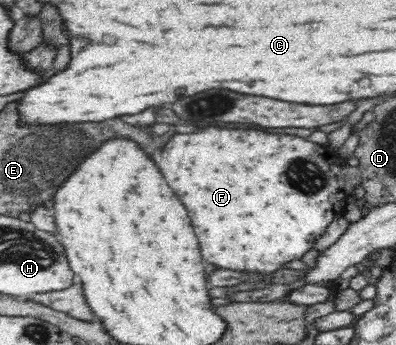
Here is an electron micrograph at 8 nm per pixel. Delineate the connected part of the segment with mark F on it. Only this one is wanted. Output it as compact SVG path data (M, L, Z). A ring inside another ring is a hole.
M205 126L199 130L193 130L189 134L173 134L169 142L161 150L161 162L159 168L167 180L167 184L175 190L175 194L183 200L185 208L191 216L191 226L195 230L195 236L199 240L201 254L207 262L239 271L259 271L261 273L273 273L279 270L282 263L287 261L299 260L303 254L311 250L313 243L323 232L325 228L344 213L347 202L351 194L345 192L343 180L337 178L331 170L331 166L343 166L342 162L333 164L333 160L341 161L341 157L331 146L319 145L312 141L293 136L293 134L269 134L263 130L243 130L243 128L219 128L219 126Z

